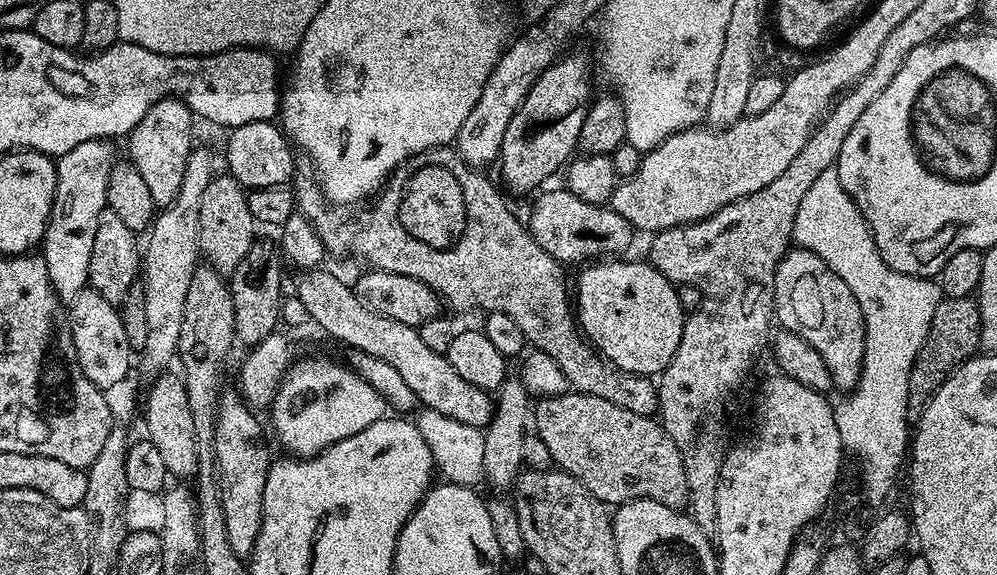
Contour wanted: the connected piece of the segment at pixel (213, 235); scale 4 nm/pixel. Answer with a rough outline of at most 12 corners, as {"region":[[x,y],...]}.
{"region":[[213,175],[198,213],[200,255],[230,274],[257,239],[246,189]]}

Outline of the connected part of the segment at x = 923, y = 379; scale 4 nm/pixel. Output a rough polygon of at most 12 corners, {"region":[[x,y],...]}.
{"region":[[941,298],[910,370],[918,418],[980,348],[980,305]]}

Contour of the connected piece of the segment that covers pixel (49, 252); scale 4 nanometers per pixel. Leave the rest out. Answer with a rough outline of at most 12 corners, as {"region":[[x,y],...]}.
{"region":[[111,143],[56,160],[42,255],[71,302],[89,287],[90,250],[108,208]]}

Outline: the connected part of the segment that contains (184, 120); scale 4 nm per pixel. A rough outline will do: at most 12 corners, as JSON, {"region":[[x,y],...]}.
{"region":[[154,102],[126,137],[157,209],[178,198],[194,114]]}

